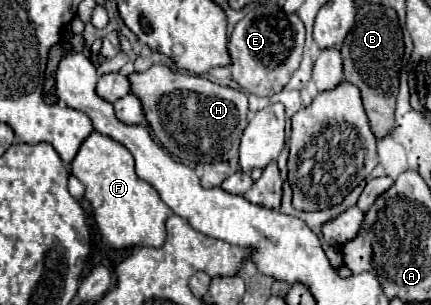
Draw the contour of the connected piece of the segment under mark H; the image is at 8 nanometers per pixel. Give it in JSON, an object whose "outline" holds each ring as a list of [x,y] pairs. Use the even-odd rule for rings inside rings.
{"outline":[[[154,64],[150,70],[128,78],[132,92],[142,102],[152,132],[170,154],[190,164],[230,162],[238,158],[240,136],[248,124],[248,98],[244,92],[186,72],[172,74],[164,64]]]}

